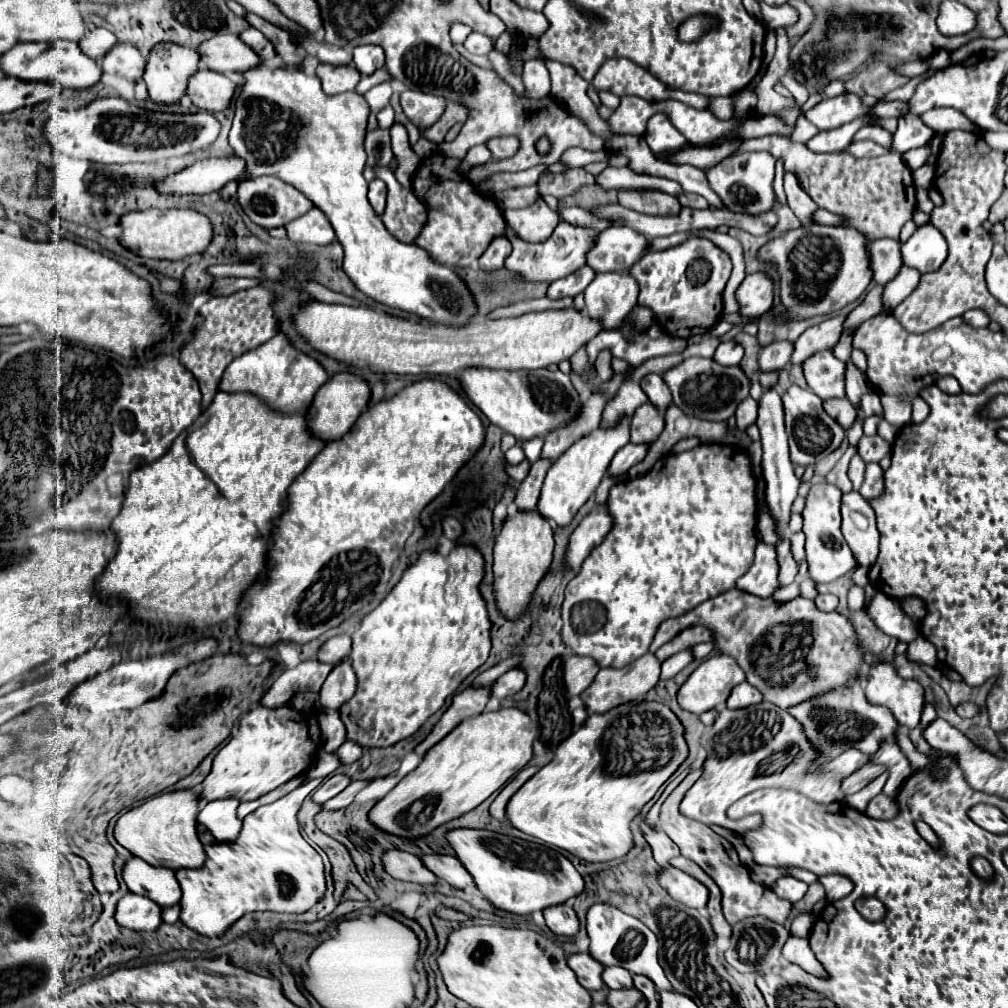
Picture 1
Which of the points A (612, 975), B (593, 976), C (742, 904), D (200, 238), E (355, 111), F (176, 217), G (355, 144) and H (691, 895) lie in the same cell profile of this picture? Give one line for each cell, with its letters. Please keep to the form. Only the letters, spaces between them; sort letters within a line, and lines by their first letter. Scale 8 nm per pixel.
A
B
C
D F
E G
H

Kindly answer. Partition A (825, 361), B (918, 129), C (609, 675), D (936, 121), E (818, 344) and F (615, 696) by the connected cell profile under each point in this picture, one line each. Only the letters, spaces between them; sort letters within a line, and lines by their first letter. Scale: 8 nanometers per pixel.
A
B
C F
D
E

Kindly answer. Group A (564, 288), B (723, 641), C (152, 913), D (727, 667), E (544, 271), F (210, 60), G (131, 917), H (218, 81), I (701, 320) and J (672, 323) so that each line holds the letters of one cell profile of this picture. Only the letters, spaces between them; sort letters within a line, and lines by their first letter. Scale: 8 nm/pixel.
A
B
C G
D
E
F
H
I J

